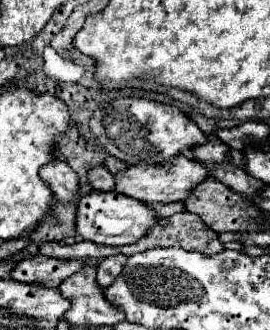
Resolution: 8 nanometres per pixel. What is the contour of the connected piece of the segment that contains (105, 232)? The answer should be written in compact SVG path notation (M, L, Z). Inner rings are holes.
M89 192L77 204L77 234L83 240L91 240L97 244L135 244L139 238L145 236L147 228L157 222L157 212L149 204L141 200L131 200L129 196L123 196L119 192Z

